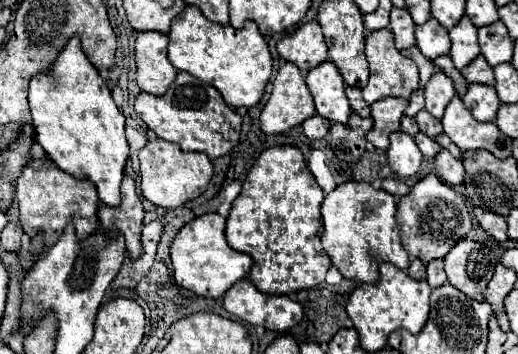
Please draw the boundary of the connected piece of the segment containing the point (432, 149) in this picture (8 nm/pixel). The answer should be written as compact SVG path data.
M418 132L416 136L414 136L414 140L416 140L416 146L420 148L420 152L426 156L426 158L434 158L442 148L440 148L440 144L434 140L434 138L428 138L428 136L424 136L422 132Z

